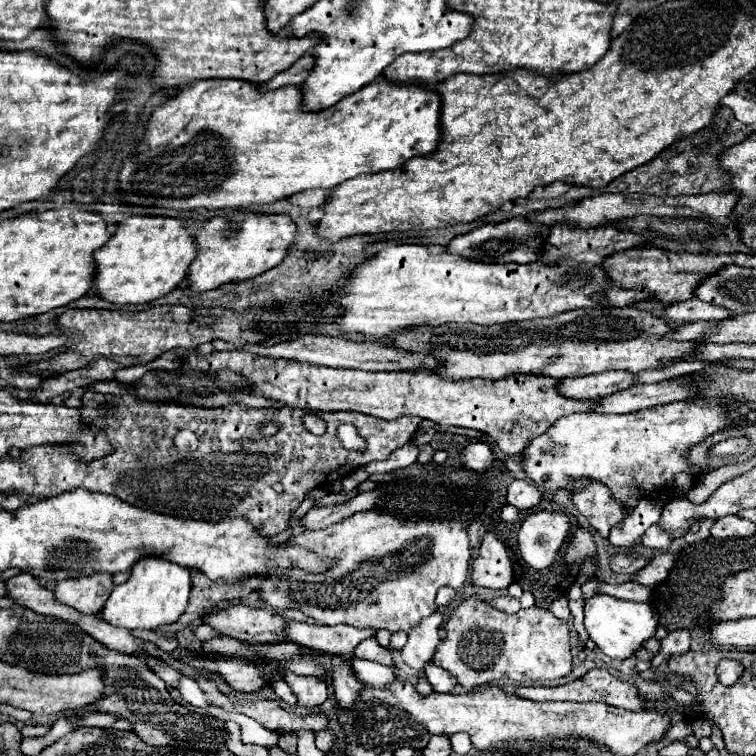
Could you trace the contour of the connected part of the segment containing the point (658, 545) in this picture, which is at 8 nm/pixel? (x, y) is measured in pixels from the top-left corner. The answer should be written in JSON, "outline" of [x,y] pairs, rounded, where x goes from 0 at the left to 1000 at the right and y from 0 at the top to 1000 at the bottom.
{"outline":[[[862,694],[847,713],[847,718],[852,724],[860,724],[860,726],[884,726],[884,721],[889,718],[889,710],[873,697],[873,694]]]}

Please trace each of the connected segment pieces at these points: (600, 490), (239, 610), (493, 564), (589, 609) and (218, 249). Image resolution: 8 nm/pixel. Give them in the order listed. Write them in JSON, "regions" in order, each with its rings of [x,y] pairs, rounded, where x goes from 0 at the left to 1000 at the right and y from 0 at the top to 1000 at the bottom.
{"regions":[[[[783,639],[772,649],[759,652],[757,657],[759,657],[759,665],[762,665],[765,676],[780,689],[780,694],[796,710],[804,710],[807,697],[820,692],[831,679],[820,665],[815,665],[807,657],[804,647],[794,639]]],[[[307,800],[302,806],[278,808],[270,816],[270,824],[280,827],[291,837],[310,843],[333,853],[352,851],[378,851],[381,843],[376,837],[378,819],[360,806],[333,806],[325,800]]],[[[646,697],[646,708],[640,708],[632,734],[624,745],[624,774],[643,779],[672,779],[677,766],[677,745],[669,731],[667,718],[656,716],[653,697]]],[[[786,787],[772,800],[772,827],[794,861],[810,872],[831,872],[849,858],[852,848],[865,843],[870,832],[870,811],[865,808],[862,798],[839,798],[807,787]]],[[[315,276],[294,279],[294,284],[286,284],[280,290],[275,290],[254,311],[262,332],[259,332],[259,343],[251,348],[251,356],[246,361],[249,380],[259,388],[267,388],[267,385],[288,382],[299,374],[328,372],[328,369],[360,356],[360,353],[365,353],[378,340],[378,332],[381,332],[381,327],[386,324],[386,316],[389,316],[389,306],[392,306],[392,298],[386,295],[386,290],[381,284],[336,284],[336,282],[315,279]]]]}

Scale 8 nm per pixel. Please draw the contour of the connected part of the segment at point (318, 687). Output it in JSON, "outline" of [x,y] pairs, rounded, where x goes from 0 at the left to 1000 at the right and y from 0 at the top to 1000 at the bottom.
{"outline":[[[381,893],[378,903],[389,914],[389,919],[394,922],[394,933],[397,935],[405,935],[405,938],[423,935],[434,922],[429,901],[418,896]]]}

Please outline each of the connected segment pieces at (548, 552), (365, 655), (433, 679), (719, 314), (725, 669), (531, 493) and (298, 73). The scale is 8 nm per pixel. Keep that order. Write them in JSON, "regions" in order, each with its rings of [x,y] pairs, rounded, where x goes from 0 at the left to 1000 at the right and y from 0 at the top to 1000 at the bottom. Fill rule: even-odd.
{"regions":[[[[738,676],[698,681],[688,697],[688,734],[704,753],[722,753],[751,710],[751,684]]],[[[487,845],[487,848],[479,848],[471,858],[468,858],[468,869],[474,872],[489,872],[489,874],[497,874],[503,880],[513,880],[513,882],[521,882],[521,872],[519,872],[519,864],[511,861],[508,856],[503,856],[497,851],[497,845]]],[[[571,874],[563,877],[563,896],[566,896],[566,903],[571,906],[571,914],[577,917],[595,917],[606,903],[603,896],[598,896],[593,888],[582,885]]],[[[921,393],[910,396],[910,398],[899,398],[899,401],[892,401],[886,406],[881,406],[881,422],[886,427],[915,427],[915,425],[958,425],[958,422],[966,422],[971,419],[963,409],[955,409],[950,403],[939,403],[934,398],[926,398]]],[[[955,872],[947,885],[950,901],[958,906],[971,906],[981,896],[981,890],[984,890],[984,882],[979,882],[976,874],[971,872]]],[[[680,636],[675,644],[672,644],[672,655],[669,655],[669,663],[675,668],[680,668],[683,673],[701,673],[706,668],[712,668],[714,663],[714,649],[696,639],[696,636]]],[[[402,73],[384,91],[368,97],[357,107],[347,110],[344,115],[352,118],[352,120],[360,120],[360,118],[368,118],[368,115],[376,115],[376,112],[397,112],[407,102],[410,91],[413,91],[413,75],[410,73]]]]}

